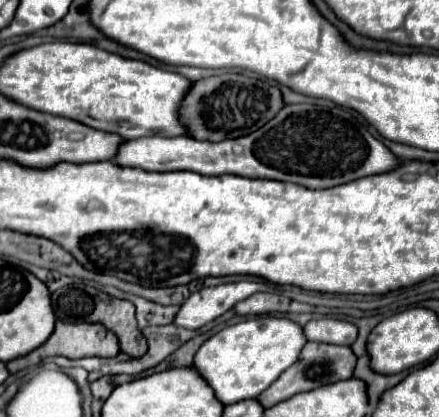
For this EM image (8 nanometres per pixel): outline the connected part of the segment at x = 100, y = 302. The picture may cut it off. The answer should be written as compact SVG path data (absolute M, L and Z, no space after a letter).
M103 292L95 296L93 312L87 314L87 322L99 322L119 338L121 352L141 358L147 352L147 342L135 320L135 306L127 300L111 298Z

